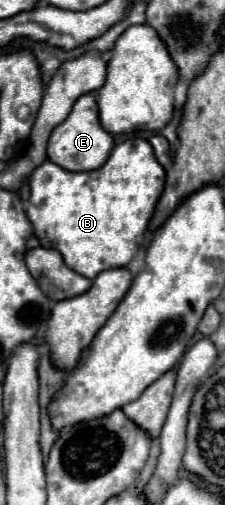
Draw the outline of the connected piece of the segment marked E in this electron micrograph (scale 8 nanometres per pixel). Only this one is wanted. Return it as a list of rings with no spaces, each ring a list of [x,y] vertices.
[[[86,93],[74,103],[66,121],[54,127],[48,139],[48,159],[66,171],[92,171],[104,165],[112,151],[112,145],[114,145],[112,135],[106,133],[98,121],[96,97],[92,93]]]

